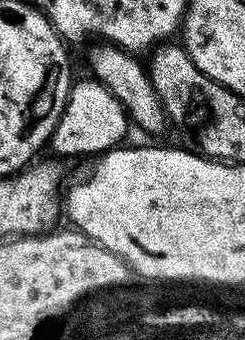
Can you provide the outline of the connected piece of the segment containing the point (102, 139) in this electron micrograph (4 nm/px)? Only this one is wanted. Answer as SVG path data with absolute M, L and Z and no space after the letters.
M87 76L73 83L68 92L68 100L64 104L64 112L52 132L48 146L54 149L63 159L74 158L77 154L94 154L101 156L113 150L126 134L128 115L120 100L112 96L108 87L93 77Z

